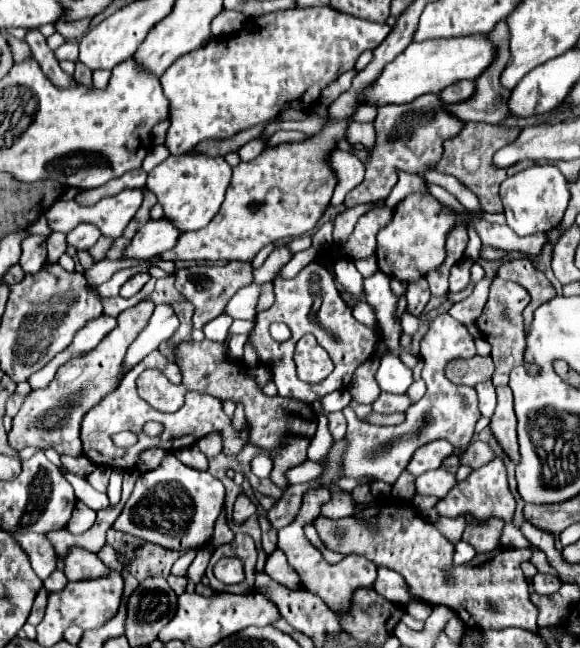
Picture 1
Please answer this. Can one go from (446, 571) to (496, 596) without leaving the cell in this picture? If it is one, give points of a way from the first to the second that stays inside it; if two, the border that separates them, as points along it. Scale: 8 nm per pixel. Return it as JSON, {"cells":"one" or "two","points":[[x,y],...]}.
{"cells":"one","points":[[484,591]]}

